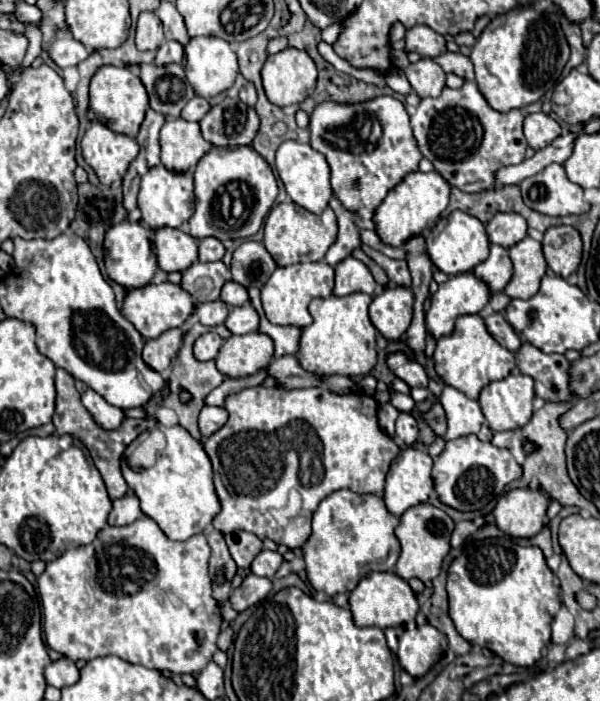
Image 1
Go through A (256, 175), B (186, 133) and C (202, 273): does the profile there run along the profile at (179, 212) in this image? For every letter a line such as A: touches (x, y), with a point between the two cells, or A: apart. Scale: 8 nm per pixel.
A: touches (194, 197)
B: touches (174, 170)
C: apart

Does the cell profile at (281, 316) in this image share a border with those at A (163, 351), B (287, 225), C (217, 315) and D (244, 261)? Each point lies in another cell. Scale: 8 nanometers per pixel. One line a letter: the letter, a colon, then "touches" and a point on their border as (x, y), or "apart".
A: apart
B: touches (300, 262)
C: apart
D: touches (268, 277)

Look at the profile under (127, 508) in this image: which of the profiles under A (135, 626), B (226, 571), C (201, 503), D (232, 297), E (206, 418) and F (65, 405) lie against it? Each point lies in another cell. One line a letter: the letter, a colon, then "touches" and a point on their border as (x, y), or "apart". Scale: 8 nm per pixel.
A: touches (125, 524)
B: apart
C: touches (137, 502)
D: apart
E: apart
F: touches (121, 498)

